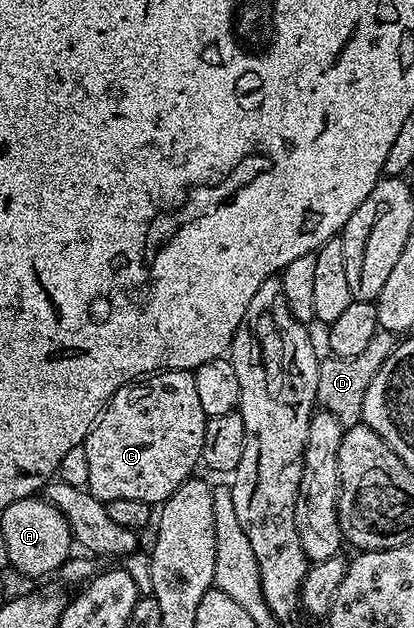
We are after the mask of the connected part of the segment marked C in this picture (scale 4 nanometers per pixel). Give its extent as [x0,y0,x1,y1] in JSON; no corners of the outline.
[81,370,208,506]

